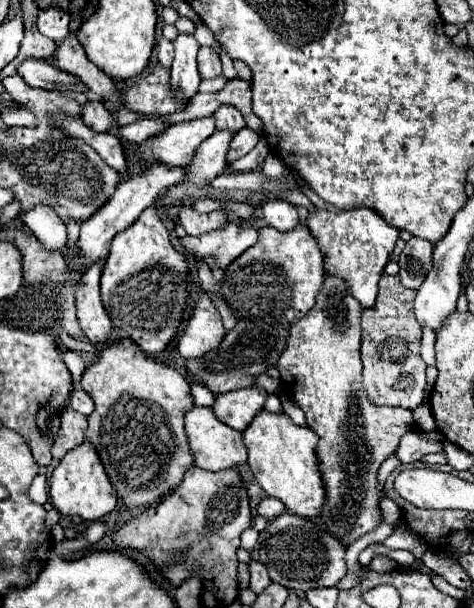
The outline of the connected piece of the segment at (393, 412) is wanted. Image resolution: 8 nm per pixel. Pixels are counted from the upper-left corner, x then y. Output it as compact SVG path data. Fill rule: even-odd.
M328 275L324 279L324 287L316 297L316 307L308 311L304 319L294 323L288 331L286 349L282 351L276 367L280 371L280 377L284 383L290 385L290 391L294 399L300 403L302 411L306 413L308 427L320 437L316 445L318 455L318 467L324 479L326 489L326 501L322 519L328 527L328 531L344 545L350 547L356 543L364 533L376 529L382 523L378 501L378 467L380 463L392 455L400 443L400 437L406 431L414 429L414 419L408 409L402 407L378 407L368 399L368 393L362 385L362 361L360 361L360 303L352 299L346 291L346 285L338 279Z

